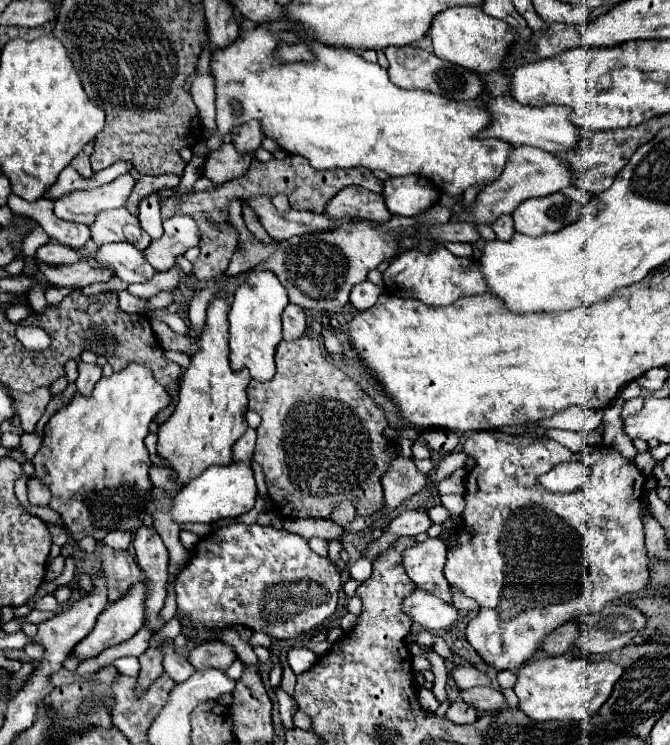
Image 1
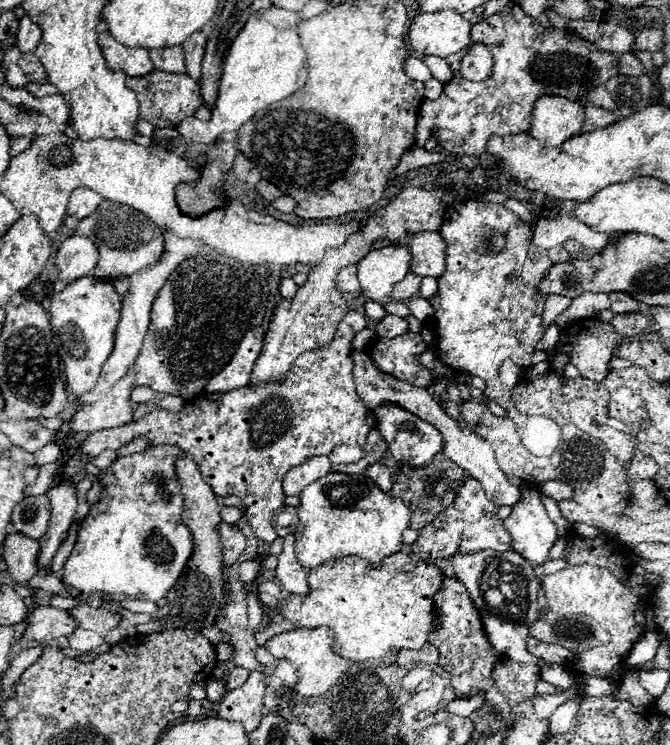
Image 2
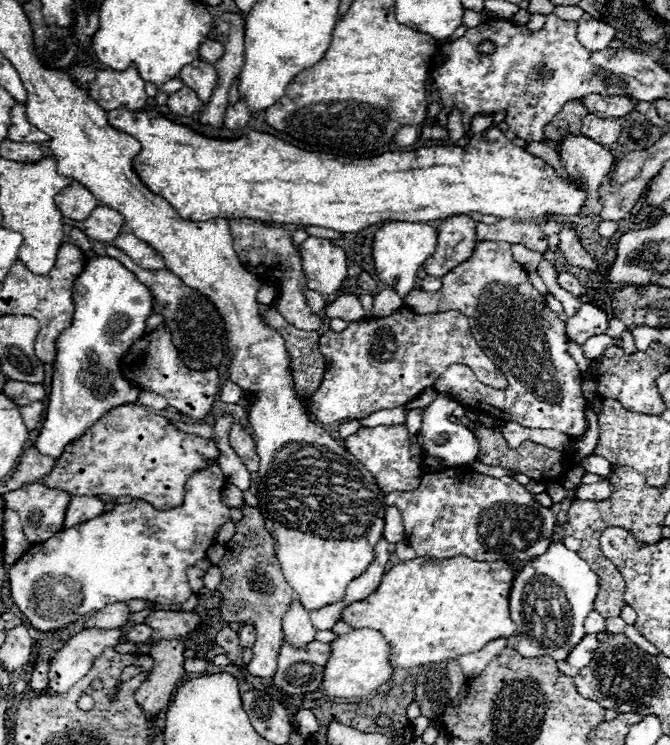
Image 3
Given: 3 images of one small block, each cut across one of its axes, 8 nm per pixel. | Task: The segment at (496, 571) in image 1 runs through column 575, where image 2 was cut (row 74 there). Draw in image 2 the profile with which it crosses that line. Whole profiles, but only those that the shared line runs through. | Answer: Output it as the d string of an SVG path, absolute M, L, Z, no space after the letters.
M508 4L502 12L490 16L488 20L484 20L480 24L472 24L470 44L476 44L476 42L484 42L492 52L494 66L492 66L490 78L484 82L468 82L458 72L460 60L466 52L456 52L456 56L446 56L446 64L452 70L452 80L446 82L444 92L438 100L434 100L434 102L424 100L420 104L418 124L416 124L416 148L422 148L430 138L434 138L440 148L444 148L452 154L482 156L486 152L490 136L494 136L494 134L498 134L498 136L528 134L530 132L530 126L532 126L530 112L532 112L534 102L540 96L560 96L560 98L578 102L578 98L582 98L580 94L592 92L592 88L606 84L612 76L618 74L618 56L596 48L592 42L582 40L568 28L558 30L558 32L546 32L546 28L542 28L538 24L538 20L524 16L524 12L516 4Z

